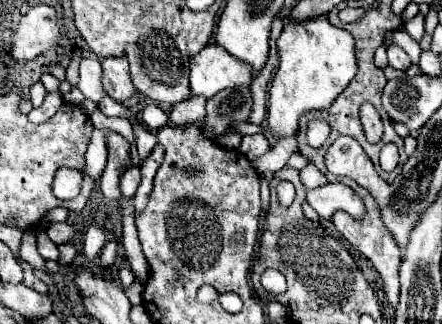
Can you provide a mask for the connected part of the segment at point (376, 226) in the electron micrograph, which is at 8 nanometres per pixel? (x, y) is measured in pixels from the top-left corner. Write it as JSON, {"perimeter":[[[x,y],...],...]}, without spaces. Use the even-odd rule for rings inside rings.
{"perimeter":[[[346,179],[344,183],[350,185],[350,187],[354,187],[354,191],[362,197],[362,201],[366,203],[366,209],[368,209],[368,217],[366,217],[364,221],[356,221],[356,219],[352,219],[348,213],[336,211],[334,217],[332,217],[332,223],[336,225],[336,229],[340,231],[340,235],[342,235],[350,245],[354,245],[362,255],[366,255],[366,257],[372,261],[374,269],[380,273],[380,277],[382,277],[382,281],[384,281],[384,293],[386,293],[390,305],[396,307],[396,305],[398,305],[398,295],[400,295],[400,281],[398,281],[398,265],[400,265],[400,255],[402,255],[402,253],[400,253],[400,247],[398,247],[396,239],[390,235],[390,231],[386,231],[386,227],[384,227],[384,223],[382,223],[380,207],[378,207],[378,203],[374,201],[374,197],[372,197],[364,187],[360,187],[358,183],[354,183],[352,179]]]}

